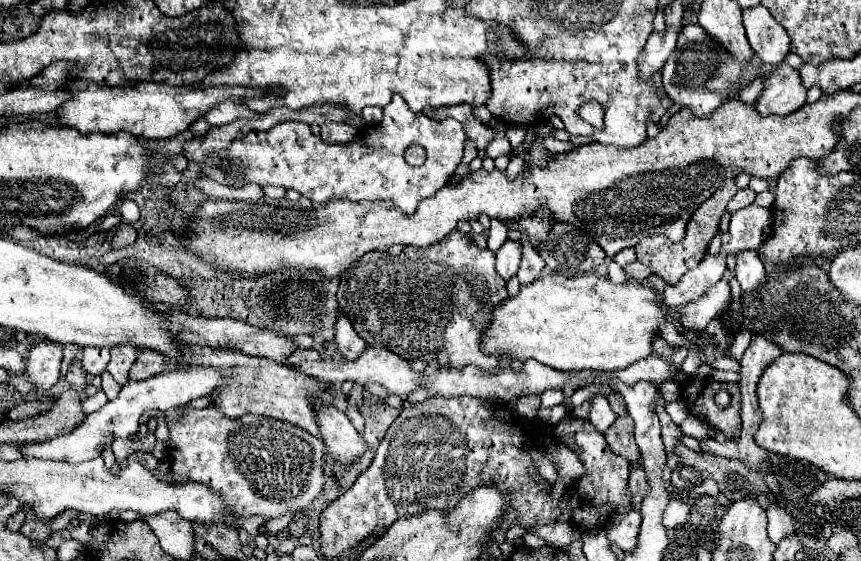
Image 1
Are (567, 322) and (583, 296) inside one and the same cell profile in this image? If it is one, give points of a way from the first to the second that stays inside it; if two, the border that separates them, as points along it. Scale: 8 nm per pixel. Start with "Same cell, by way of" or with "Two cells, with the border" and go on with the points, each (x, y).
Same cell, by way of (574, 309)

